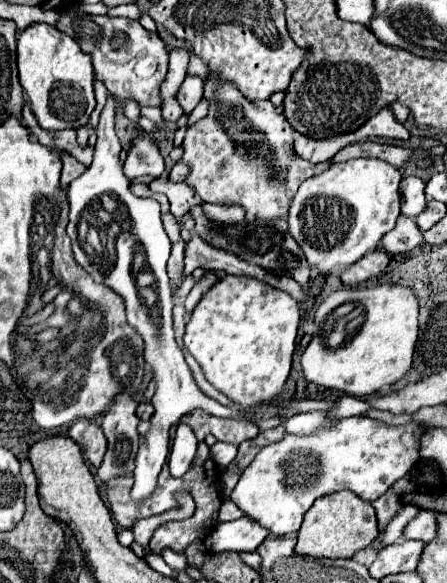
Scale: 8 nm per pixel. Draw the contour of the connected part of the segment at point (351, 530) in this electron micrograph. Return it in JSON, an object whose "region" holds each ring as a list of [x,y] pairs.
{"region":[[[339,491],[329,493],[329,497],[319,497],[313,507],[307,511],[303,525],[297,533],[295,551],[311,557],[329,557],[329,559],[351,559],[355,551],[369,547],[379,537],[377,517],[371,503],[355,497],[355,493]]]}

